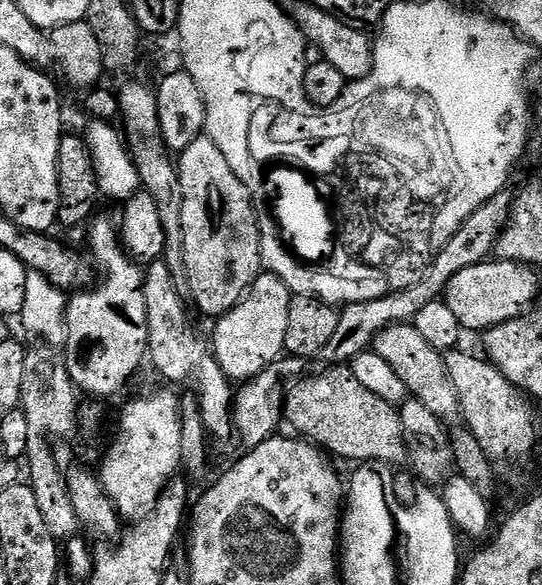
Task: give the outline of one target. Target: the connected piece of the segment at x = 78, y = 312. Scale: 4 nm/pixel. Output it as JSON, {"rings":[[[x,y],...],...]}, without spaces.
{"rings":[[[96,218],[89,223],[89,257],[102,279],[99,277],[96,284],[75,293],[66,303],[64,361],[83,395],[106,398],[137,372],[142,361],[147,361],[148,312],[144,308],[143,267],[124,249],[115,223],[113,226],[106,218]]]}

